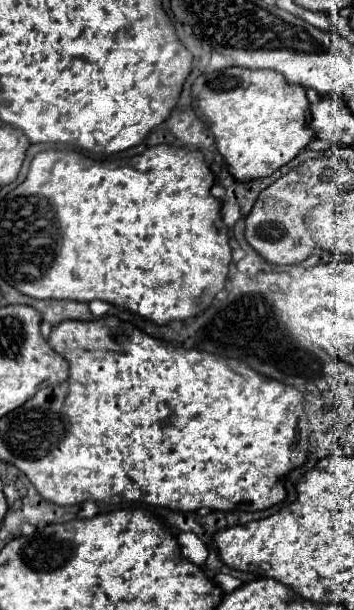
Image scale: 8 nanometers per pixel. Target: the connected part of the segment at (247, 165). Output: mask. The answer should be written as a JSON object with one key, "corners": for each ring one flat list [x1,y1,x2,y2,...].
{"corners":[[245,67,213,71,197,77,191,93,197,97,197,107,215,135,219,153,225,157,231,175,239,181,271,175,315,137,305,89,287,83,277,71]]}

